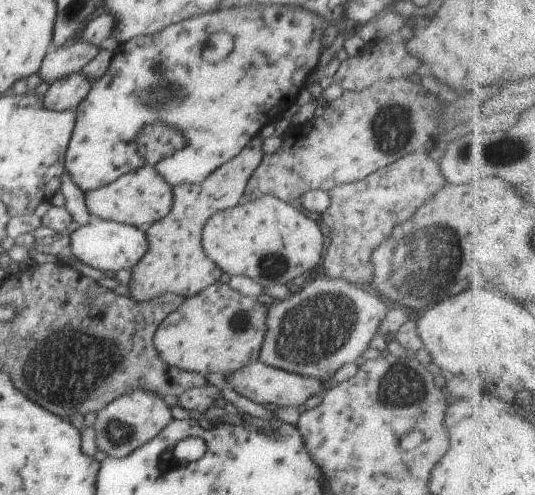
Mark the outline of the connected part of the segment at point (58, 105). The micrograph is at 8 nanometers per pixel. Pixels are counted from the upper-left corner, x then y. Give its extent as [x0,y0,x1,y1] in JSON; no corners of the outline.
[44,71,94,111]

